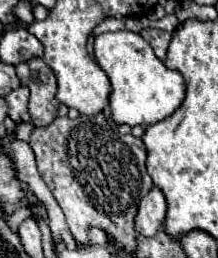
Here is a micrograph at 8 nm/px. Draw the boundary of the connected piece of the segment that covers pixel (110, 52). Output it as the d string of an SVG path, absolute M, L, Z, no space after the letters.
M133 31L103 33L95 39L95 61L111 81L111 117L131 127L149 127L169 117L185 97L185 81L179 73L167 69L153 53L151 45Z

